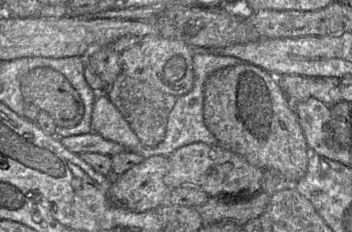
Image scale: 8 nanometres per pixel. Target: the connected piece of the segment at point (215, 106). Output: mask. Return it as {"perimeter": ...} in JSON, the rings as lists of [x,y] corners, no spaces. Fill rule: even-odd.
{"perimeter":[[[248,63],[213,72],[204,83],[203,118],[205,126],[215,137],[216,144],[240,155],[249,164],[262,170],[275,170],[291,184],[295,184],[306,174],[310,150],[293,105],[280,89],[276,76]]]}

